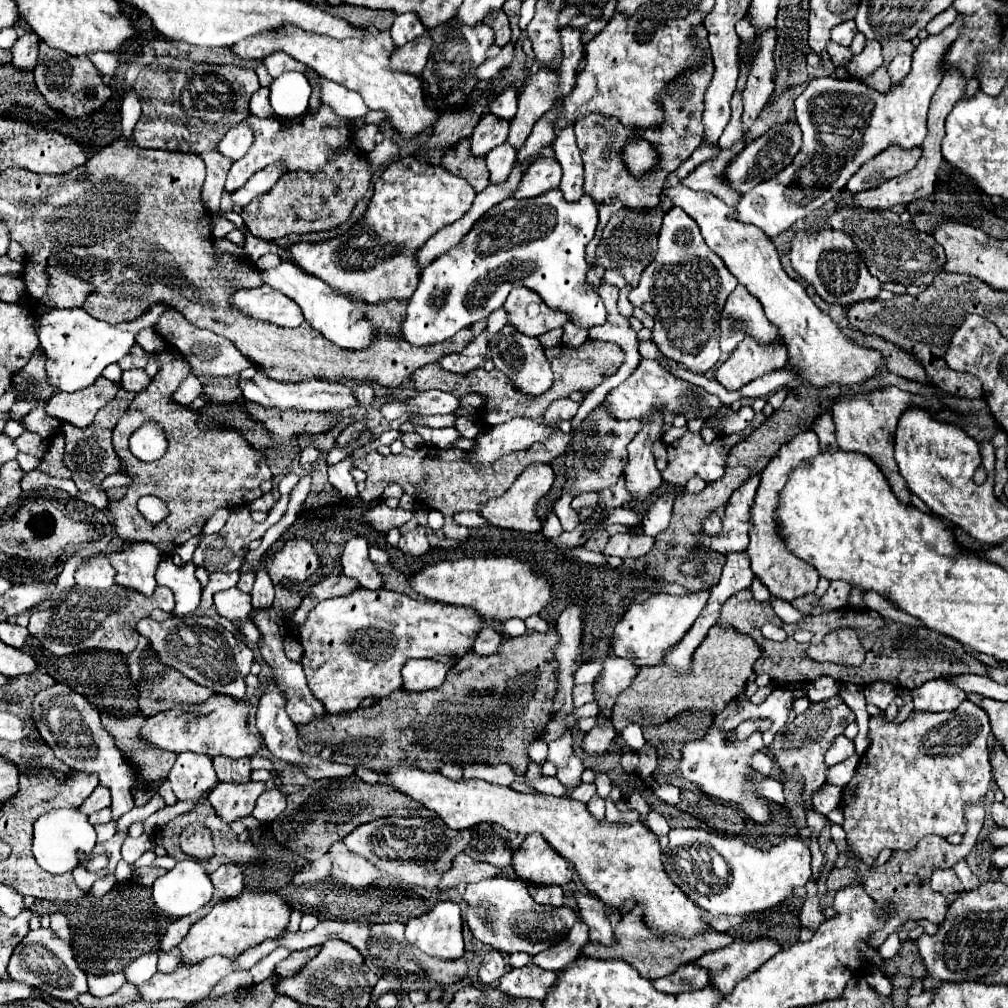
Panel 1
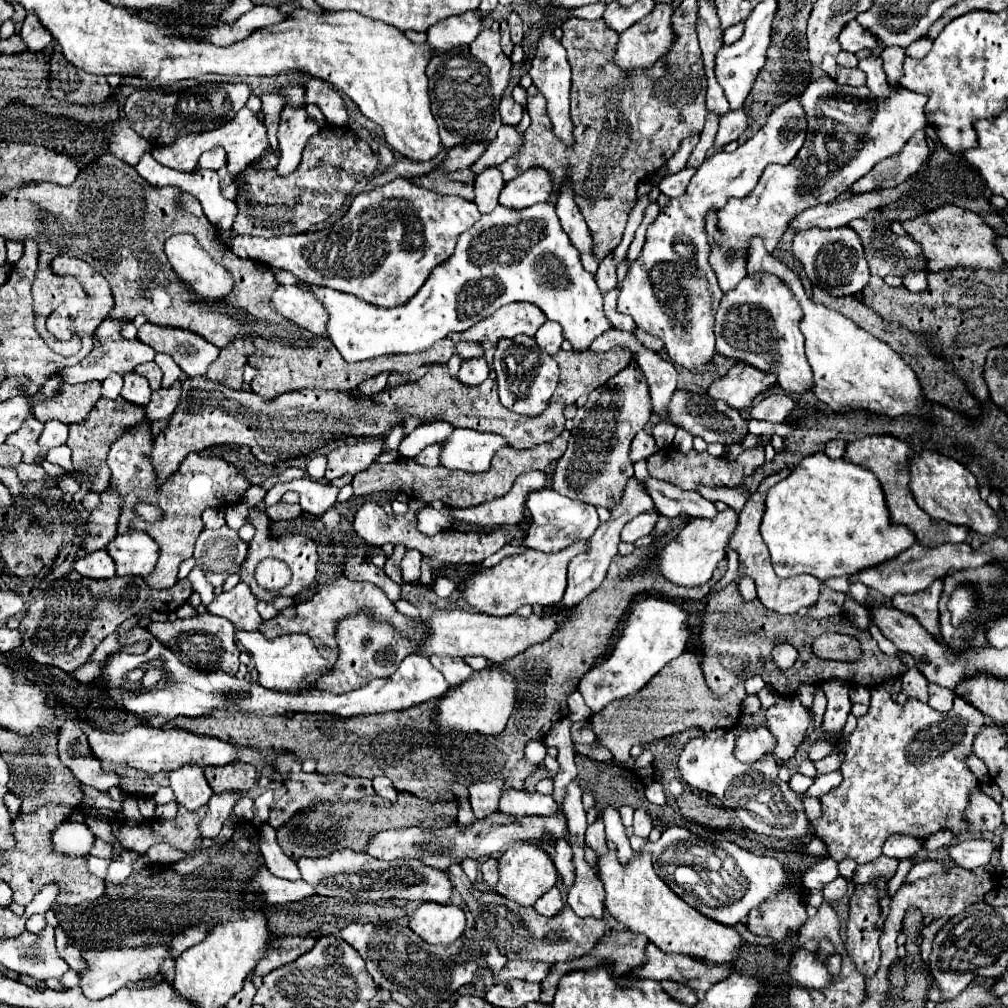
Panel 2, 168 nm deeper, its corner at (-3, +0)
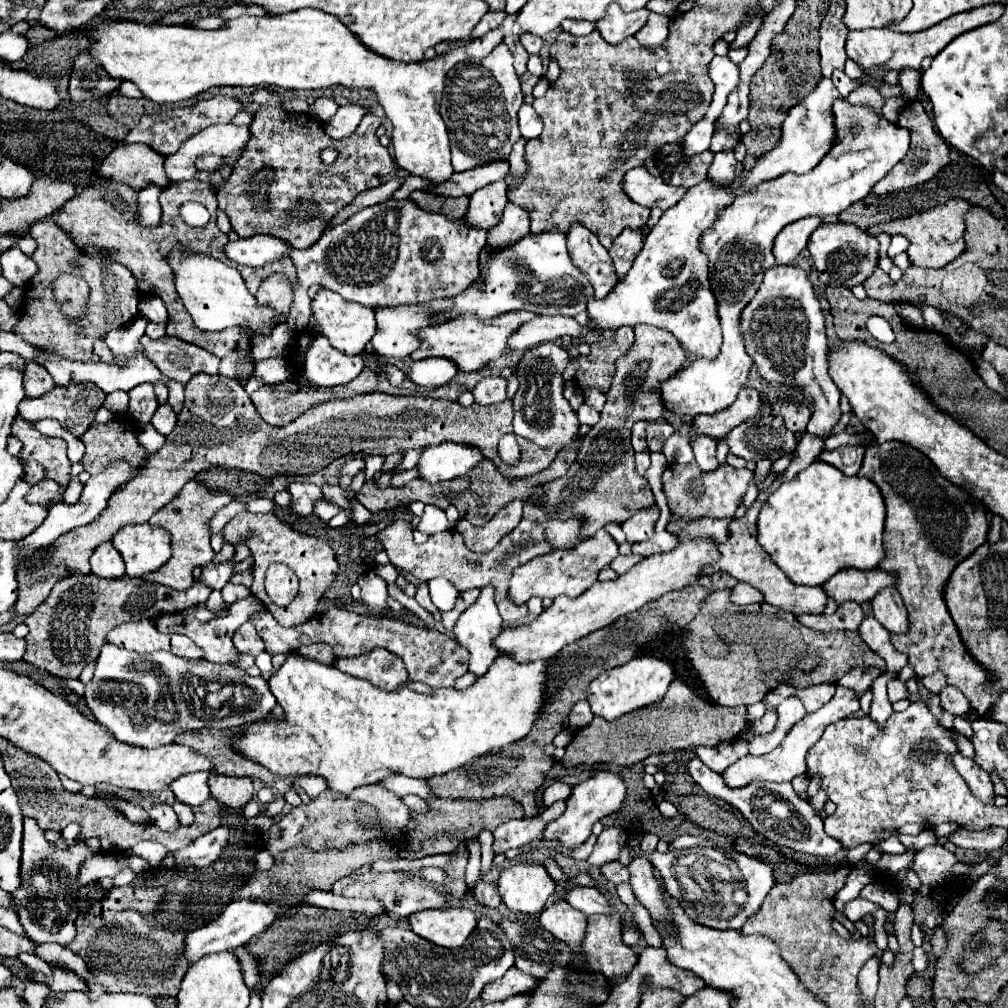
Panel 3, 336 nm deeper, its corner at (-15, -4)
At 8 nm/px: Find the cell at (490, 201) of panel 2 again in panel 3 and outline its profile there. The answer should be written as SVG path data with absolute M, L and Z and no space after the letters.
M504 180L492 182L488 186L484 186L482 190L476 190L470 196L470 204L468 204L468 210L462 216L462 220L472 228L490 230L492 226L496 226L506 202L508 202L506 182Z

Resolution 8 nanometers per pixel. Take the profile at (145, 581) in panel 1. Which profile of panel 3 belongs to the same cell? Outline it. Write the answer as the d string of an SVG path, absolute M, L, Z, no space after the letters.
M148 522L126 524L114 534L112 544L122 554L128 576L154 572L172 556L168 530Z

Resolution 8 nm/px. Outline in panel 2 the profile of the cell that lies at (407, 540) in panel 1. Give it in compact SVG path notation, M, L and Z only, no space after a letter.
M416 550L406 552L406 556L400 562L404 582L410 582L410 584L418 582L418 578L420 578L420 560L422 560L420 552L416 552Z

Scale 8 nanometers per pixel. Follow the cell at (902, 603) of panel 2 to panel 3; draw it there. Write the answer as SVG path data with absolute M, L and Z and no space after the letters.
M902 442L870 446L858 474L872 480L884 496L886 554L878 568L896 576L896 588L908 610L910 630L906 634L890 634L890 642L898 652L908 656L918 678L944 672L946 682L968 698L970 710L976 716L982 716L982 690L992 676L982 664L970 658L956 624L944 606L942 590L960 560L968 558L986 542L986 508L982 504L974 506L968 494L960 486L948 482L930 458Z

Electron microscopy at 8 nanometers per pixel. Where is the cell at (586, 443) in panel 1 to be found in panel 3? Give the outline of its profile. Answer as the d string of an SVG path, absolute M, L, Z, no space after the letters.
M640 324L634 326L634 344L630 350L620 356L614 366L616 372L612 376L612 386L606 392L606 406L600 414L600 422L588 432L582 440L578 458L570 466L564 478L544 484L544 494L530 496L524 504L524 514L520 524L506 534L492 552L476 554L470 552L460 534L456 530L438 532L428 538L426 544L416 544L412 540L412 526L406 520L396 520L388 528L378 532L378 540L384 544L388 558L394 566L404 568L418 576L420 580L430 580L436 576L444 576L450 580L460 592L470 588L494 588L494 600L500 610L500 616L506 624L522 620L528 616L526 604L514 604L508 596L508 582L514 568L530 562L536 556L552 552L552 544L546 538L546 522L550 518L580 518L584 522L580 530L580 538L590 538L596 530L604 528L608 522L622 524L636 510L650 506L654 502L654 494L648 482L634 468L634 448L630 444L630 428L640 422L658 420L664 414L664 406L660 406L660 378L672 376L686 362L686 350L676 340L676 336L668 330Z

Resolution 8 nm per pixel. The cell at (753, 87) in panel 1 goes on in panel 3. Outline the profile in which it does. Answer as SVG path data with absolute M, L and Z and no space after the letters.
M718 152L714 154L714 160L708 168L708 182L712 182L712 186L722 186L722 188L730 188L736 180L734 174L734 166L736 166L736 158L734 152Z

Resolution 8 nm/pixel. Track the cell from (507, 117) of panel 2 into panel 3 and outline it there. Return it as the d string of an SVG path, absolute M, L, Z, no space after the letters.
M522 104L522 108L518 110L518 122L520 122L522 138L534 140L534 138L540 136L542 120L540 120L540 116L534 112L534 108L530 104Z

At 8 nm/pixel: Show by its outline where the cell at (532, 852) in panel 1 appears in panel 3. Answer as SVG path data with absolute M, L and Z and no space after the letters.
M514 864L500 872L498 894L510 912L538 914L556 892L556 884L542 866Z

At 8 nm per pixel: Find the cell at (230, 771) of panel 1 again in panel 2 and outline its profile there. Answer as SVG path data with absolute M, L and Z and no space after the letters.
M232 762L226 766L206 766L204 772L214 792L224 792L224 790L246 792L256 784L256 768L244 762Z

